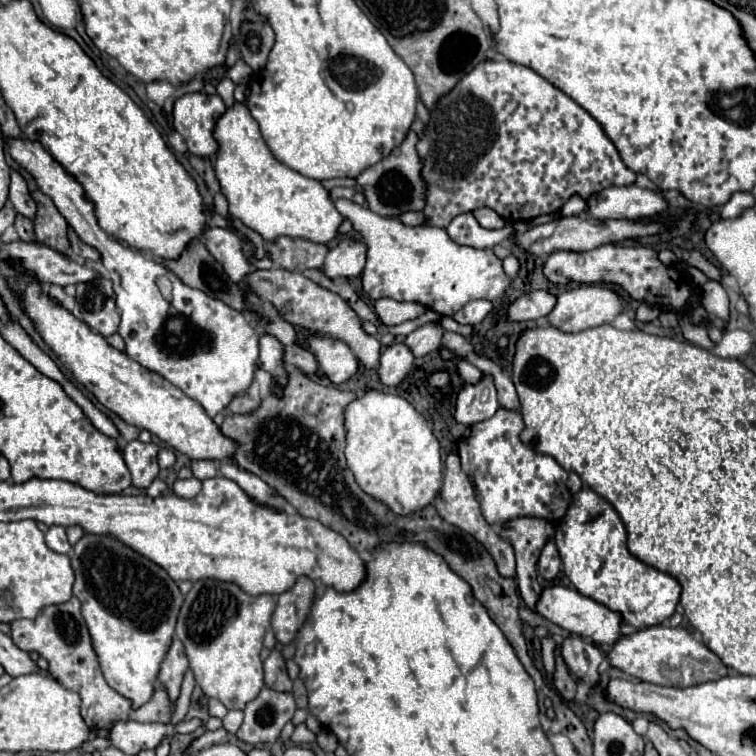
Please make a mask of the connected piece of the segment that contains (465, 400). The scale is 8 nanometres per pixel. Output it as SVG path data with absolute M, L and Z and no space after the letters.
M491 378L481 380L475 386L465 386L457 392L457 406L455 406L455 420L461 424L477 424L489 420L499 410L497 390Z

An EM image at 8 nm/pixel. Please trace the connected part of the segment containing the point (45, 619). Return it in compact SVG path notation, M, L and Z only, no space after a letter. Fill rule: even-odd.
M75 596L61 606L47 606L45 610L41 610L41 614L33 622L25 622L25 620L11 622L11 640L17 648L21 648L25 652L37 652L41 658L45 658L49 662L49 670L47 670L49 676L81 696L81 700L83 700L81 716L91 730L111 728L119 720L121 722L127 722L127 720L161 722L161 724L171 722L175 704L171 702L163 684L157 684L157 688L147 704L143 704L141 708L133 708L131 700L127 700L125 696L115 692L105 682L95 648L91 644L89 630L85 626L81 610L79 610L79 600Z

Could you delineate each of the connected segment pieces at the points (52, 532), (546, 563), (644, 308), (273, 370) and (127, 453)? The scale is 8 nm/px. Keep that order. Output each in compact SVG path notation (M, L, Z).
M51 526L45 534L45 542L51 550L61 552L61 554L67 554L71 550L71 544L67 542L67 534L63 526Z
M547 540L547 544L543 546L541 550L541 558L539 558L539 574L545 578L545 580L553 580L557 576L561 568L561 558L559 558L559 552L557 552L557 546L553 540Z
M645 302L635 310L635 318L637 318L639 322L653 322L657 316L659 316L659 308L649 306L649 304L645 304Z
M261 332L259 336L259 362L261 368L271 374L271 380L275 384L275 396L283 398L283 390L289 382L289 372L285 366L285 348L275 336L267 332Z
M131 440L123 446L123 458L131 472L135 488L145 490L157 478L157 452L159 448L153 442L143 444L139 440Z

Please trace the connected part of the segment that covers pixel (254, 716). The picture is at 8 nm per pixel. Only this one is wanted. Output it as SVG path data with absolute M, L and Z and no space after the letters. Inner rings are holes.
M263 688L259 696L245 706L245 720L237 738L249 744L271 744L279 738L283 726L293 718L297 706L291 692Z

